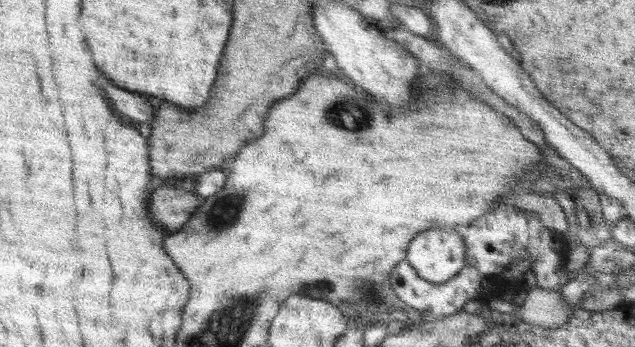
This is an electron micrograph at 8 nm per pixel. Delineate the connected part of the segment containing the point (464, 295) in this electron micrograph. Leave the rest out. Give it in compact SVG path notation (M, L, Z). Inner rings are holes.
M404 259L394 266L390 274L390 285L398 299L421 312L422 322L430 322L463 311L464 304L470 300L481 301L485 297L499 297L500 293L505 291L513 293L523 289L523 277L512 280L506 277L509 266L495 275L481 275L476 267L466 265L452 279L444 283L432 283L422 279L414 267Z

